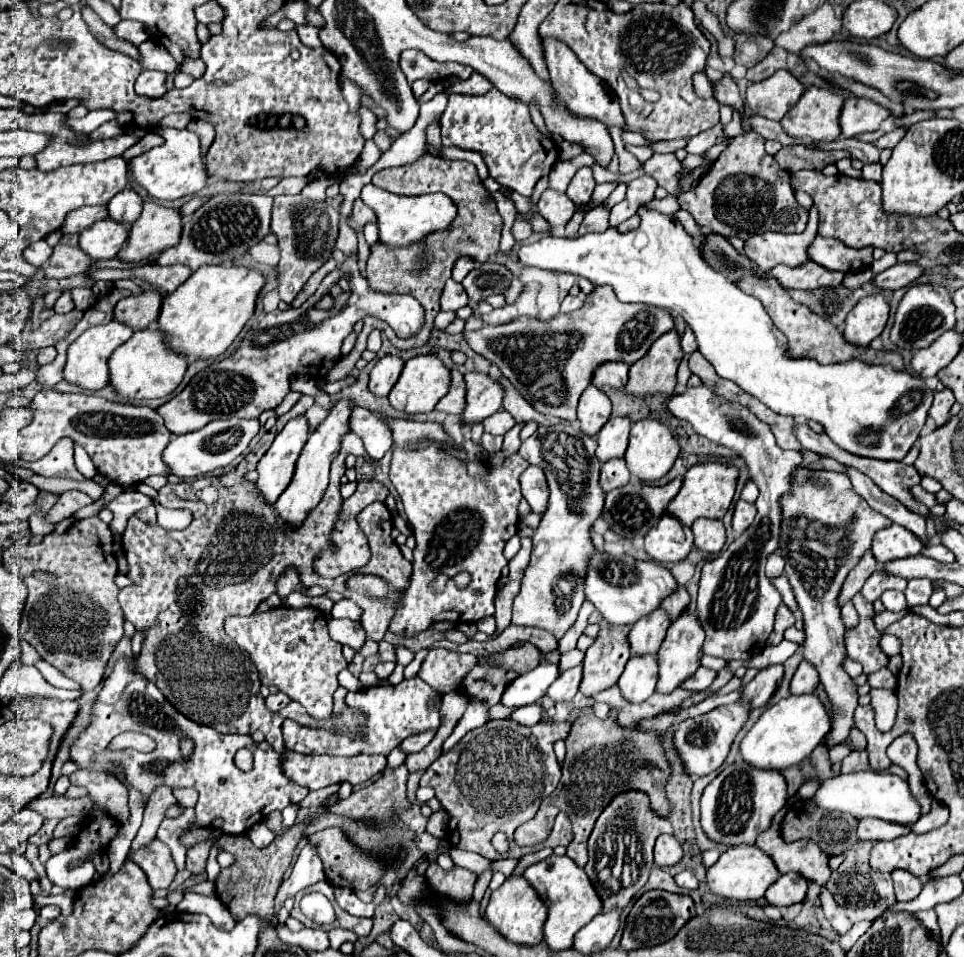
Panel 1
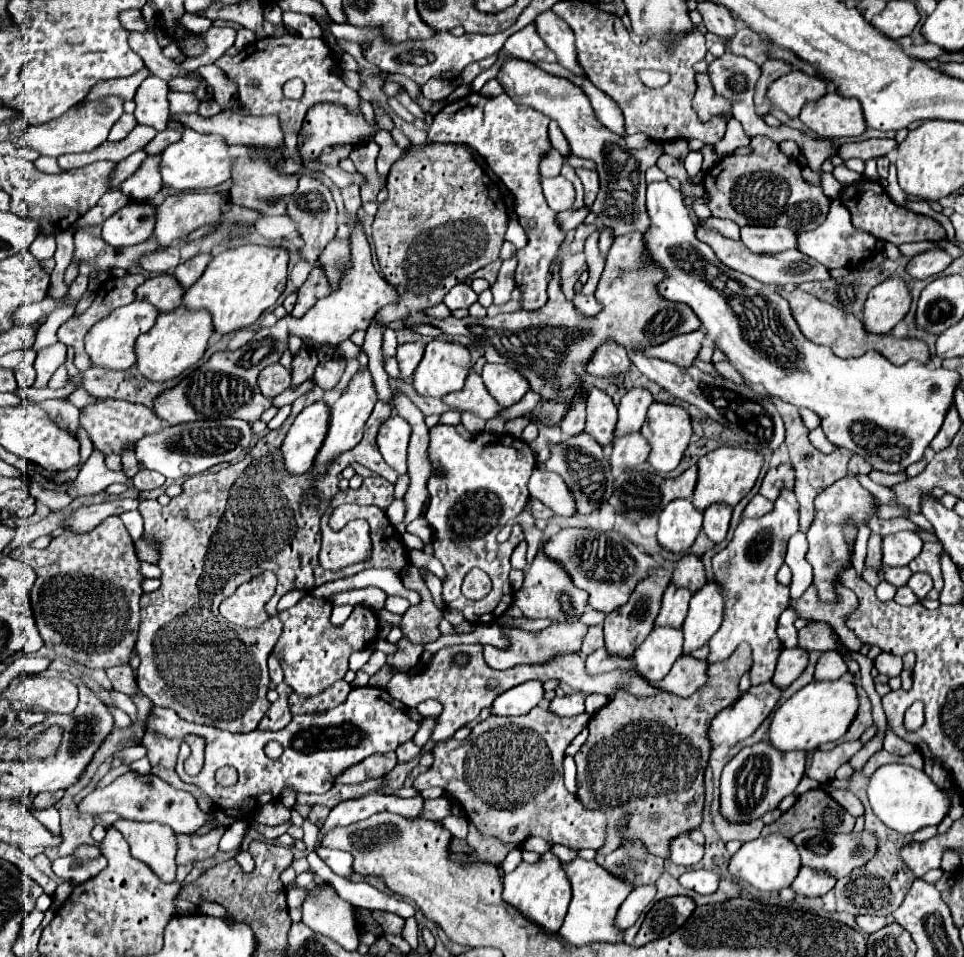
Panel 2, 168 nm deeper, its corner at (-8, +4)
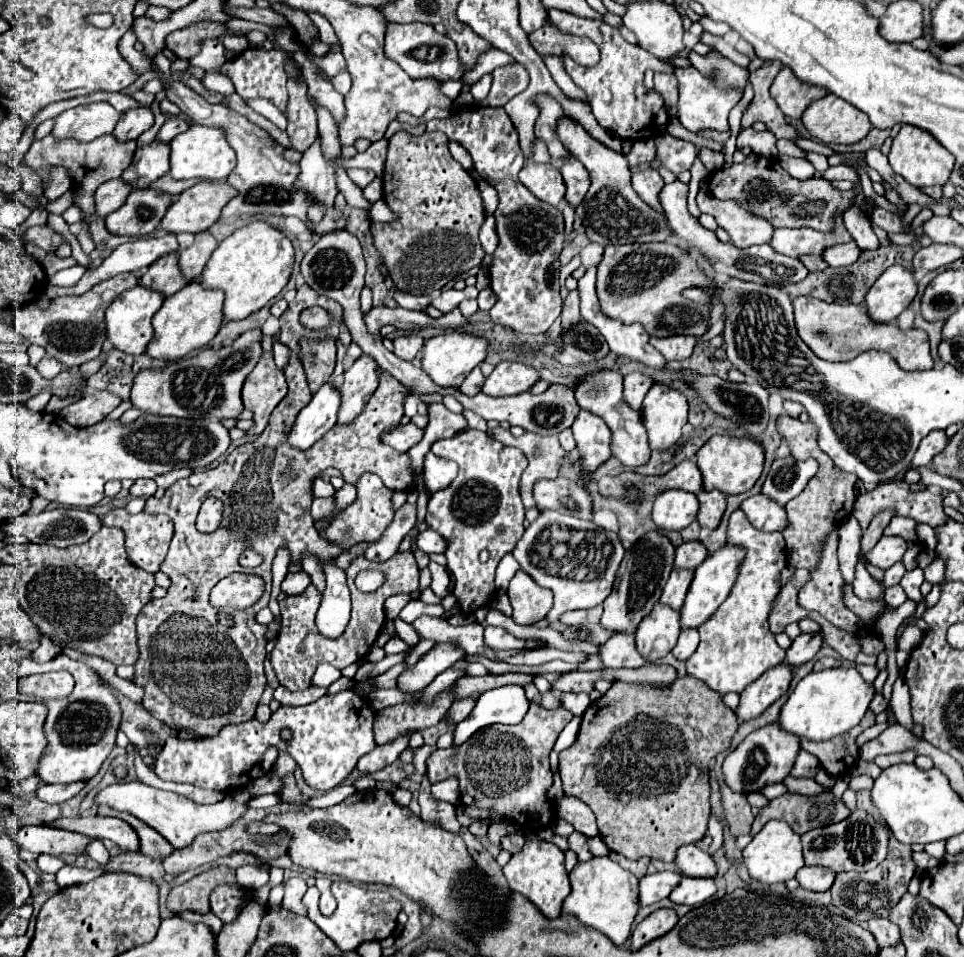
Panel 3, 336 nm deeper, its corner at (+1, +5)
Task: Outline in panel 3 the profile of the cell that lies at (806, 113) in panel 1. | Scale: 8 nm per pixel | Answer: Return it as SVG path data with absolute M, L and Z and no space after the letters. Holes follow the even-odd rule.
M834 94L810 104L802 122L806 130L824 144L854 144L872 130L864 112L858 112L858 108Z

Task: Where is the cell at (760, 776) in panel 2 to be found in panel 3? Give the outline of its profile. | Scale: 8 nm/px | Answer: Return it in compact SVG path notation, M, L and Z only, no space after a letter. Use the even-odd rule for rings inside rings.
M772 722L760 730L754 730L734 752L728 754L722 766L726 784L738 792L748 792L748 790L760 790L774 782L782 782L790 774L798 752L800 752L800 740L790 736L788 732L782 732L782 728L778 728L778 722Z

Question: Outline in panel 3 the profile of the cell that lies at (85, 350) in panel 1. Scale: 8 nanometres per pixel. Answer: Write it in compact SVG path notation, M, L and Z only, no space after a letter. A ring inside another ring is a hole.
M134 286L132 290L126 290L122 292L106 310L106 328L108 328L108 340L114 348L126 352L126 354L144 354L146 352L146 344L150 344L152 340L152 316L160 310L162 302L164 302L164 294L156 292L156 290L150 290L150 288L144 288L144 286Z

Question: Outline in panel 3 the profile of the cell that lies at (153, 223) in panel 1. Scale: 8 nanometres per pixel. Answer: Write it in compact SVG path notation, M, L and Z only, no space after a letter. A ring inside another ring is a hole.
M202 180L176 196L160 226L164 232L172 234L204 232L218 222L222 208L234 196L238 196L238 192L234 192L230 184Z

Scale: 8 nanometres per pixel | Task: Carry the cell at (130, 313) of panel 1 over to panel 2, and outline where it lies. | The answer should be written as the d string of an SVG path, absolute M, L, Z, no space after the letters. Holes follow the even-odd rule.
M165 273L165 275L157 275L157 277L147 279L135 291L135 299L149 301L159 311L173 311L181 305L183 293L185 293L185 289L179 285L179 281L173 275Z

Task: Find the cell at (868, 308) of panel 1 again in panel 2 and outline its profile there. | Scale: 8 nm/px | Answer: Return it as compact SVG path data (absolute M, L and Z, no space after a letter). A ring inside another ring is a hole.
M889 279L871 289L863 307L863 325L869 333L889 333L909 311L911 293L903 279Z

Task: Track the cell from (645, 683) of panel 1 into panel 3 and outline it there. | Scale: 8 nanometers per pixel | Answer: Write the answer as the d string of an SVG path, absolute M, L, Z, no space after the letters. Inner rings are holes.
M660 602L638 624L636 644L644 658L656 662L674 648L678 636L680 636L680 612Z

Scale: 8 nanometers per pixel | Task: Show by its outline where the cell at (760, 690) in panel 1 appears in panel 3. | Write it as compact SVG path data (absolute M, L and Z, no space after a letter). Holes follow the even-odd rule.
M818 632L818 634L800 634L792 642L792 646L788 648L784 662L794 664L794 666L800 666L800 664L812 660L816 656L816 652L822 648L822 644L824 644L822 632Z

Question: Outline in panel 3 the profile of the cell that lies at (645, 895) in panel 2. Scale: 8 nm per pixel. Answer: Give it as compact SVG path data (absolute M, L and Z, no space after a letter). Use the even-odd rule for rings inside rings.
M674 870L640 878L640 906L648 906L668 898L670 892L678 886L678 880L682 880L682 874Z

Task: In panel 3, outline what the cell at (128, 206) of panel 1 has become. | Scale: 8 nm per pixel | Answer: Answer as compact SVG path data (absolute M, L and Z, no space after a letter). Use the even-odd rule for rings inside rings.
M154 140L142 148L136 148L134 162L124 170L122 178L134 188L148 188L154 180L164 176L170 168L170 144Z

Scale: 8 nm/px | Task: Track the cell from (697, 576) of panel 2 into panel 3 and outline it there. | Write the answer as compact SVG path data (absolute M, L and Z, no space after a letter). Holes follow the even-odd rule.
M690 540L690 542L682 542L678 548L676 548L676 562L674 566L676 568L698 568L704 558L708 556L706 552L706 546L700 542L700 540Z

